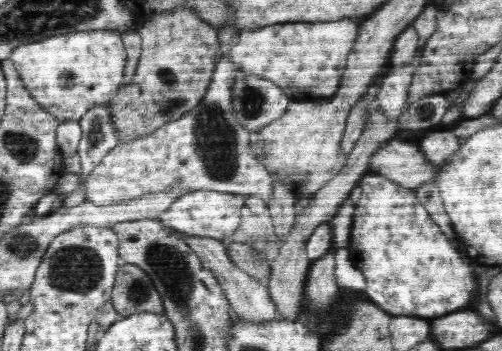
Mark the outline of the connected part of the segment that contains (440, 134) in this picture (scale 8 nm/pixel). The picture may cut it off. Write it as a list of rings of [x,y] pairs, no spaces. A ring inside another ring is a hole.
[[[442,127],[440,131],[430,130],[418,146],[430,165],[441,167],[461,145],[452,131],[446,131],[446,128]]]

